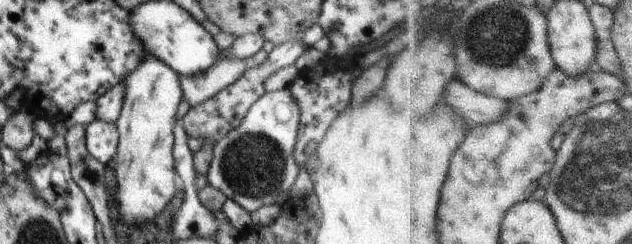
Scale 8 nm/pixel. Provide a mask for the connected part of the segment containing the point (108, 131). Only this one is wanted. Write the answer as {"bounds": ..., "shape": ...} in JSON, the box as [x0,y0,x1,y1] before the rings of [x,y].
{"bounds":[85,118,118,165],"shape":[[[96,118],[85,127],[85,142],[89,154],[104,165],[113,163],[118,148],[118,132],[115,122],[103,122]]]}

